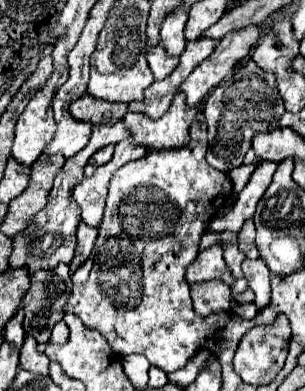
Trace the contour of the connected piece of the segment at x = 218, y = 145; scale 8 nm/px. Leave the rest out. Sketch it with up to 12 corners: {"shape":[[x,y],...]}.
{"shape":[[253,61],[205,101],[207,163],[241,167],[285,105]]}

